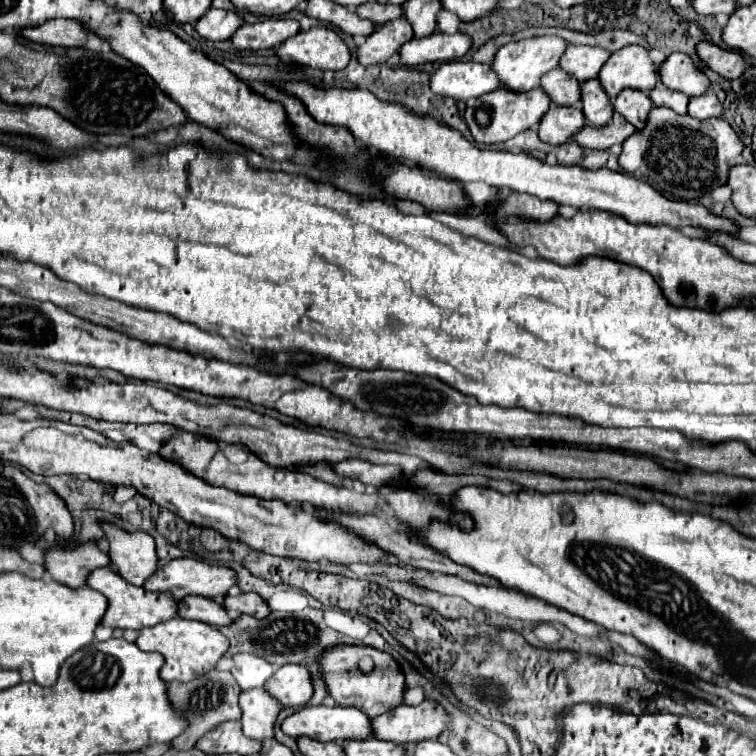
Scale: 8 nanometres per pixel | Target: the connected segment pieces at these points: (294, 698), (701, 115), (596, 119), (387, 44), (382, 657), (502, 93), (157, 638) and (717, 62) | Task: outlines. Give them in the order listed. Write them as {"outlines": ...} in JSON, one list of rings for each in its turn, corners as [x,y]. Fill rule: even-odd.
{"outlines":[[[[304,665],[280,667],[266,683],[266,689],[284,707],[304,707],[314,695],[312,675]]],[[[708,93],[708,95],[700,95],[700,99],[690,99],[688,113],[696,119],[710,119],[710,117],[722,117],[724,107],[714,93]]],[[[590,79],[588,83],[582,83],[582,111],[588,123],[594,127],[604,127],[610,123],[614,115],[614,107],[598,79]]],[[[404,17],[386,25],[378,25],[376,31],[366,37],[366,43],[358,47],[358,61],[362,65],[386,63],[392,55],[400,53],[400,47],[412,37],[412,25]]],[[[336,647],[336,651],[328,651],[324,659],[320,659],[324,667],[324,677],[330,695],[336,699],[342,707],[356,707],[364,711],[370,719],[402,705],[404,701],[404,673],[400,663],[384,651],[378,651],[374,647]]],[[[500,87],[498,91],[492,91],[488,95],[482,95],[474,101],[470,101],[464,117],[466,117],[468,129],[474,137],[474,141],[484,143],[484,145],[492,145],[492,143],[508,141],[508,139],[516,137],[518,133],[538,125],[540,119],[550,109],[550,105],[552,105],[550,97],[540,87],[536,91],[528,91],[528,93],[518,93],[508,87]]],[[[170,619],[168,623],[160,623],[160,627],[148,627],[148,631],[140,631],[140,637],[136,645],[142,651],[156,651],[164,655],[166,663],[160,671],[160,677],[168,681],[190,681],[198,675],[204,675],[212,669],[216,669],[222,655],[228,651],[230,641],[212,625],[202,621],[190,621],[190,619]]],[[[700,41],[696,51],[698,57],[724,79],[738,79],[744,73],[744,57],[738,51],[722,49],[710,41]]]]}

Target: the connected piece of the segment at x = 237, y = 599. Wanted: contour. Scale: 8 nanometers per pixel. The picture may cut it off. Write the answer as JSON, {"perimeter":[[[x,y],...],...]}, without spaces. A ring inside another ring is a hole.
{"perimeter":[[[256,593],[226,595],[224,597],[224,607],[228,607],[228,611],[238,611],[240,615],[252,615],[252,617],[266,617],[266,615],[270,615],[268,603]]]}

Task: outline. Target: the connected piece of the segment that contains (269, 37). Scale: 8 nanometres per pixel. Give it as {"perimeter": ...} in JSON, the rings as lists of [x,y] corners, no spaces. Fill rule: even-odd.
{"perimeter":[[[264,19],[254,25],[244,23],[230,39],[236,49],[272,49],[300,31],[300,23],[292,19]]]}

